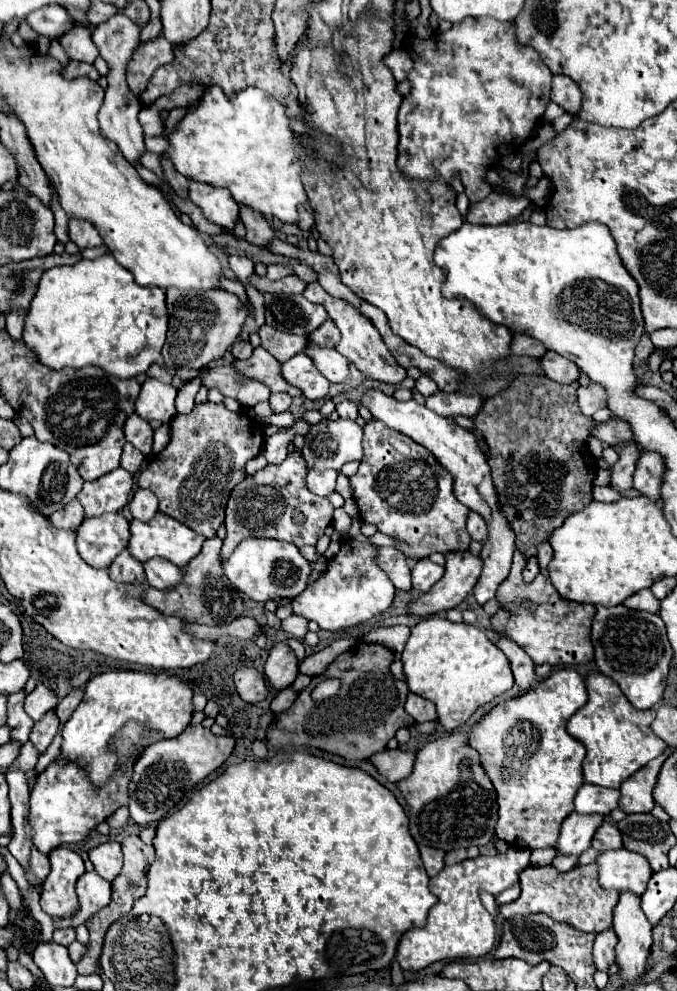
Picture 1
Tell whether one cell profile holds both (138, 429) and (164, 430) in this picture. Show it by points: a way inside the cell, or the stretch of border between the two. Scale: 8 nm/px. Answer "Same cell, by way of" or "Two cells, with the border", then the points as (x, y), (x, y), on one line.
Two cells, with the border (153, 453), (152, 445), (155, 430)

